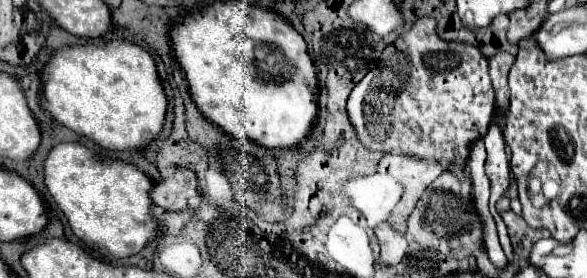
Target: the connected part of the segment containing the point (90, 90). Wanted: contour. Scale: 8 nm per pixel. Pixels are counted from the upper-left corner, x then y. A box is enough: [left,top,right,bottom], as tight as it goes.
[39,41,167,151]

